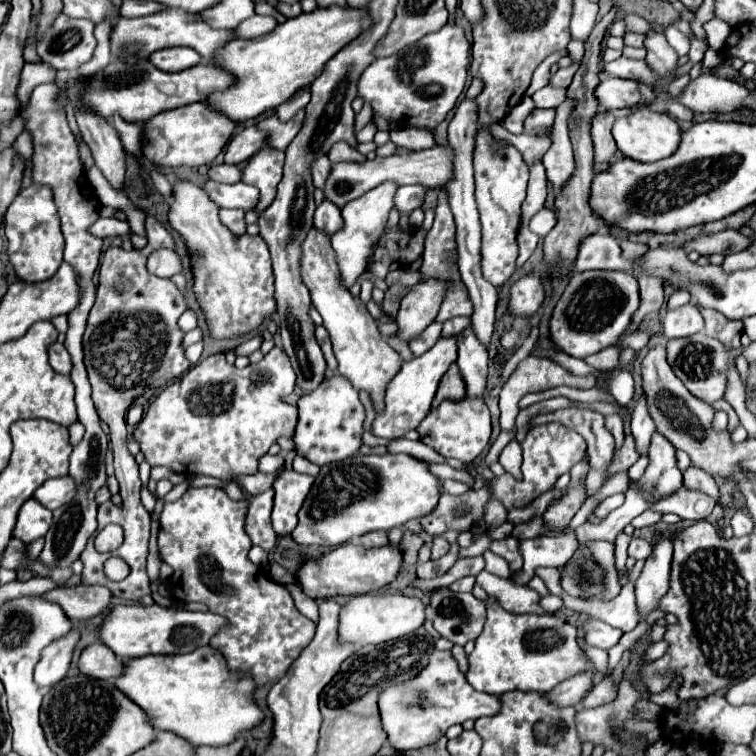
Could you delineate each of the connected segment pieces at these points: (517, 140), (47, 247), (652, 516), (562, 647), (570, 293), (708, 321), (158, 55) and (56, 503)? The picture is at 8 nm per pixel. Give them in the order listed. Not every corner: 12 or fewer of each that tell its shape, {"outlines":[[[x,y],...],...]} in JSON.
{"outlines":[[[495,126],[495,138],[519,148],[527,164],[539,160],[551,148],[551,138],[525,140],[503,126]],[[33,184],[5,212],[7,258],[43,282],[63,262],[51,190]],[[648,509],[631,524],[634,528],[654,525],[660,521],[662,514]],[[487,606],[467,682],[547,692],[593,672],[575,626]],[[575,272],[549,338],[573,358],[619,340],[637,306],[631,274]],[[699,308],[705,334],[739,348],[741,320],[723,318],[717,310]],[[163,48],[149,62],[163,72],[201,64],[191,48]],[[69,476],[51,478],[35,490],[33,498],[57,510],[75,494]]]}

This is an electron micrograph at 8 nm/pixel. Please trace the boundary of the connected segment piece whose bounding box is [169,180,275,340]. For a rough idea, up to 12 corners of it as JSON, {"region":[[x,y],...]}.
{"region":[[175,184],[193,294],[213,338],[275,312],[259,236],[233,238],[203,188]]}

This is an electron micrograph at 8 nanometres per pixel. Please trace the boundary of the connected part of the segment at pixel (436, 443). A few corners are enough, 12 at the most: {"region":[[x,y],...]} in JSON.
{"region":[[481,398],[443,402],[419,424],[421,442],[471,464],[487,446]]}

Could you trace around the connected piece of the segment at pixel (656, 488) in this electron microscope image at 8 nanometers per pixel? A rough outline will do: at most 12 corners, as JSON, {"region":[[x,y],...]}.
{"region":[[655,432],[641,480],[655,502],[681,486],[673,444]]}

